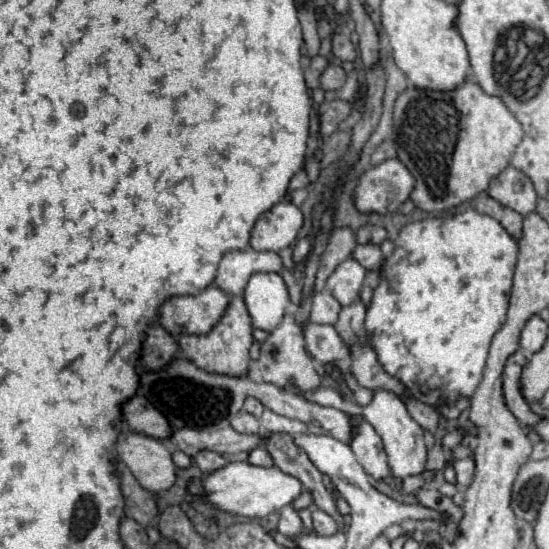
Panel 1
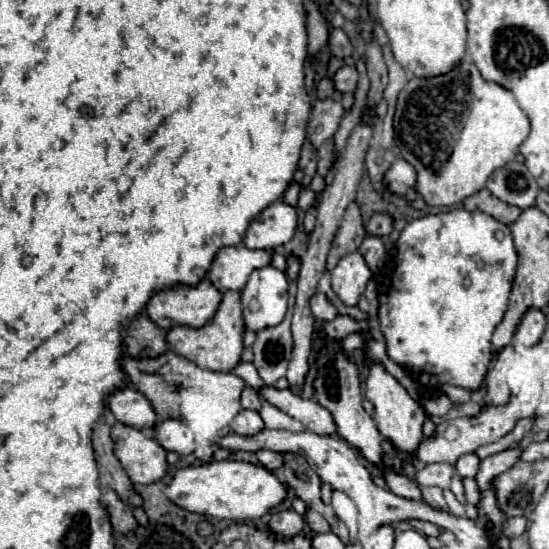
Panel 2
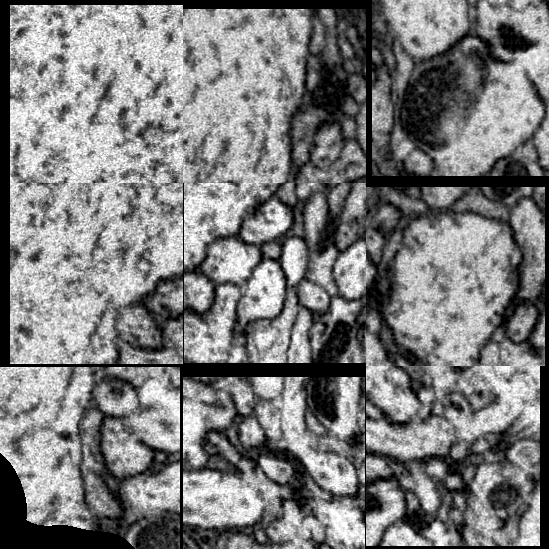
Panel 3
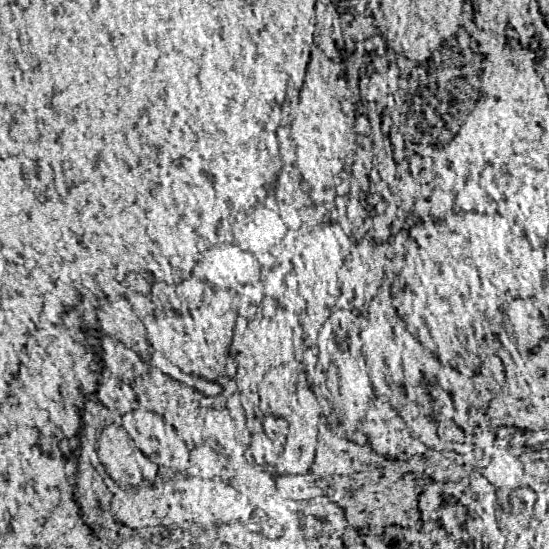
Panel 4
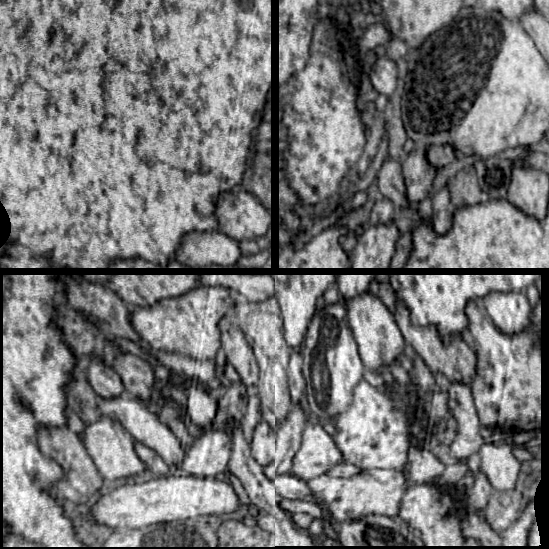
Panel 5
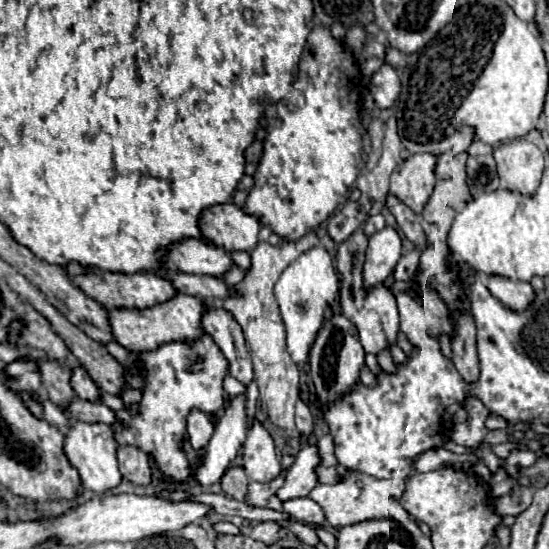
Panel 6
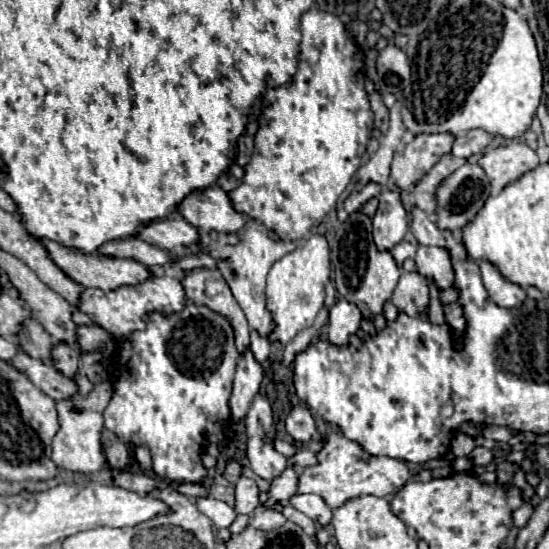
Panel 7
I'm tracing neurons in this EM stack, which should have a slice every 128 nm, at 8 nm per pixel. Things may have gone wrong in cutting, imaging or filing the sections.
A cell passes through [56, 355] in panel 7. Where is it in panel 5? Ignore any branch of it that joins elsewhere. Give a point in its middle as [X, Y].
[105, 382]

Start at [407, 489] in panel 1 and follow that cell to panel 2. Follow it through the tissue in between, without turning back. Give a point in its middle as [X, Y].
[441, 475]

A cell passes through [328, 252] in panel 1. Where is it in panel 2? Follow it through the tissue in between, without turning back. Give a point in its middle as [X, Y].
[348, 241]

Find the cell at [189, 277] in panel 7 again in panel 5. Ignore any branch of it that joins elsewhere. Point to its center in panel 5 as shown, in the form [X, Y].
[240, 355]

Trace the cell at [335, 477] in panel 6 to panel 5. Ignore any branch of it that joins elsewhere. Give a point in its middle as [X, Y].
[345, 470]

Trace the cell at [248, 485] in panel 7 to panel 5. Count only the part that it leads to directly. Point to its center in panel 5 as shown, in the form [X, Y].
[289, 440]

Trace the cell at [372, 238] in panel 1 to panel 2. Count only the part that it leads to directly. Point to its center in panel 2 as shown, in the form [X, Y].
[382, 224]

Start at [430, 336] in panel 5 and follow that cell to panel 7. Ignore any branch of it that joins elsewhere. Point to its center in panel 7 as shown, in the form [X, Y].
[411, 295]

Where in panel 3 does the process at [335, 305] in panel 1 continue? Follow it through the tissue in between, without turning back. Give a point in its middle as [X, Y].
[314, 298]

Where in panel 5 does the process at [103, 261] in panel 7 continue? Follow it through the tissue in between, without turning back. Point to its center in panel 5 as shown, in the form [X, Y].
[153, 283]

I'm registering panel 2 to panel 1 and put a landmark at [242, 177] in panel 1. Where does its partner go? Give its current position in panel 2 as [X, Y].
[242, 177]

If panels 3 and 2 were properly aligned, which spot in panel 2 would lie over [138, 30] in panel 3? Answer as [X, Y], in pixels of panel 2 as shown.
[129, 25]

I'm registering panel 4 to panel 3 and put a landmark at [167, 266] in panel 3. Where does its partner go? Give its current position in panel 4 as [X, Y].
[158, 269]

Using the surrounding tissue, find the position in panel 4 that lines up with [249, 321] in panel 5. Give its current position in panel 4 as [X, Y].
[246, 324]

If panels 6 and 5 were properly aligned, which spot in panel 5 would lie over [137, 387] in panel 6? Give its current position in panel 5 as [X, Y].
[141, 373]

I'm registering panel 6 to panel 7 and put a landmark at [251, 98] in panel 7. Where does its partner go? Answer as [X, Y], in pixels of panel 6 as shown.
[250, 109]

